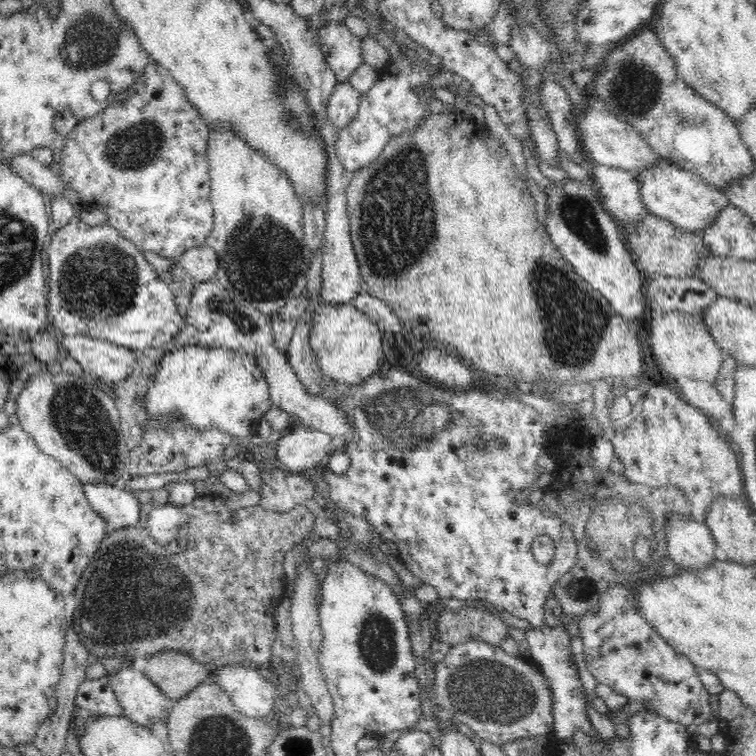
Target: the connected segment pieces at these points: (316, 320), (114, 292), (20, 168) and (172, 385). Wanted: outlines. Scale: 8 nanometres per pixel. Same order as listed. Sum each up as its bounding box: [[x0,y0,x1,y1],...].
[[309,302,384,386],[45,216,182,350],[4,155,66,197],[145,343,272,438]]

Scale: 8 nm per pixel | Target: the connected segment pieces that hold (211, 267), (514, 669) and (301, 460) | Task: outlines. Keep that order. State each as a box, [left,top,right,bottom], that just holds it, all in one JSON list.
[[178,244,219,283],[433,640,554,744],[277,422,334,473]]

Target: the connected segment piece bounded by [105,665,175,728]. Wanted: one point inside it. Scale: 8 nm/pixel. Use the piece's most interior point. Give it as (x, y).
(142, 701)

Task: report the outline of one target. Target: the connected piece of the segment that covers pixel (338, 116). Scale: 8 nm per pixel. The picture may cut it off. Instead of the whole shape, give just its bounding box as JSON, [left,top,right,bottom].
[326,83,361,130]

